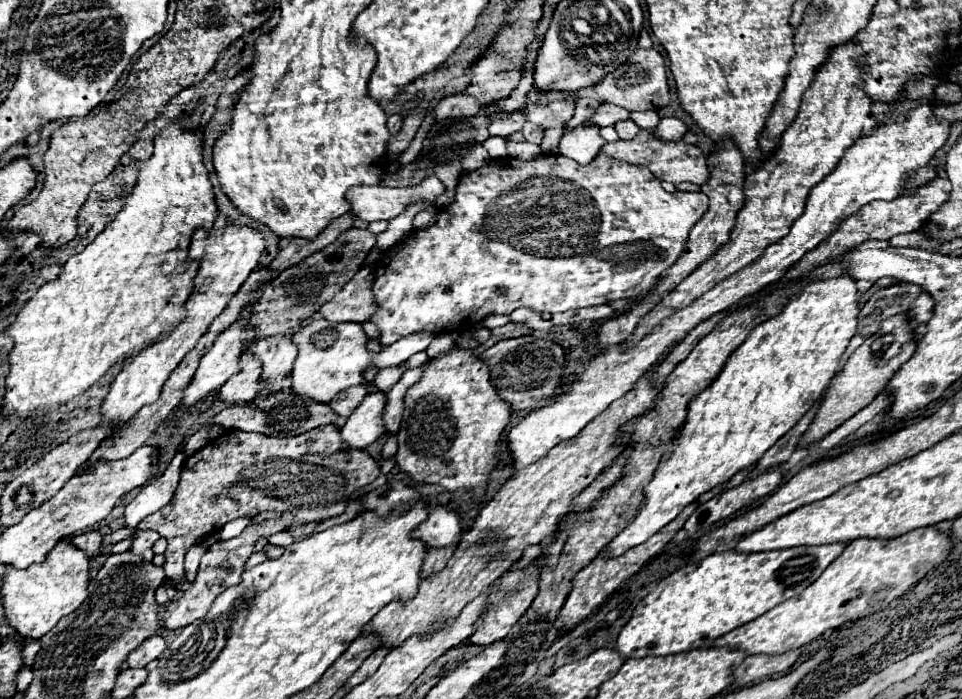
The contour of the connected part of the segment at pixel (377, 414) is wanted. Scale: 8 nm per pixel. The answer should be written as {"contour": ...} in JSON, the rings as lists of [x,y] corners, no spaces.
{"contour":[[[373,392],[357,406],[357,410],[347,418],[341,428],[341,440],[347,450],[365,450],[379,436],[383,436],[383,406],[385,394]]]}

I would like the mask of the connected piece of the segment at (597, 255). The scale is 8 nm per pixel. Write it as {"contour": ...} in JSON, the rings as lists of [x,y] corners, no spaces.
{"contour":[[[603,152],[597,154],[595,160],[591,160],[587,166],[577,164],[571,158],[565,158],[561,154],[541,154],[533,160],[517,160],[517,158],[503,158],[503,160],[491,160],[485,166],[467,172],[461,176],[457,190],[455,190],[455,202],[449,204],[449,210],[443,208],[437,214],[437,222],[427,230],[417,230],[417,234],[411,234],[409,238],[401,240],[399,246],[385,252],[381,262],[377,264],[377,276],[373,282],[373,294],[375,294],[375,314],[369,318],[379,328],[377,342],[385,348],[393,342],[397,342],[403,336],[417,334],[417,332],[463,332],[467,328],[473,328],[481,324],[489,314],[505,314],[509,316],[517,308],[529,308],[535,312],[565,312],[571,308],[583,308],[583,306],[597,306],[597,304],[609,304],[619,298],[637,298],[649,294],[661,280],[661,274],[669,270],[675,260],[685,252],[685,244],[691,232],[691,226],[707,212],[707,194],[703,192],[665,192],[661,188],[661,182],[653,178],[649,170],[643,170],[639,166],[627,164],[627,162],[613,162]]]}

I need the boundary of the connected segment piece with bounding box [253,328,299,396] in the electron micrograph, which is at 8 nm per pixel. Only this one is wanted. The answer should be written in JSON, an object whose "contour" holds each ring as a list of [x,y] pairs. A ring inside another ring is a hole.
{"contour":[[[299,328],[295,330],[289,330],[287,334],[277,334],[275,338],[261,338],[257,344],[255,344],[255,352],[253,352],[253,358],[261,362],[263,366],[263,374],[259,378],[259,396],[269,396],[269,394],[275,394],[281,390],[281,382],[287,378],[287,374],[291,372],[291,366],[293,366],[293,360],[297,356],[297,350],[295,350],[295,344],[291,342],[291,334],[297,332]]]}

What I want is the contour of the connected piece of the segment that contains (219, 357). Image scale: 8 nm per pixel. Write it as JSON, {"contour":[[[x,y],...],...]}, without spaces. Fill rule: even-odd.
{"contour":[[[243,314],[235,324],[231,324],[223,334],[219,334],[219,338],[213,342],[213,346],[211,346],[211,350],[201,358],[201,362],[199,362],[199,366],[197,366],[197,370],[195,370],[195,374],[193,374],[193,378],[191,378],[191,382],[183,388],[183,400],[181,400],[181,406],[183,408],[191,408],[191,406],[195,406],[201,398],[205,398],[211,390],[215,390],[215,388],[219,388],[219,386],[223,386],[233,374],[237,374],[239,372],[239,356],[243,354],[243,344],[247,342],[247,340],[251,340],[253,338],[253,334],[247,330],[247,316]]]}

